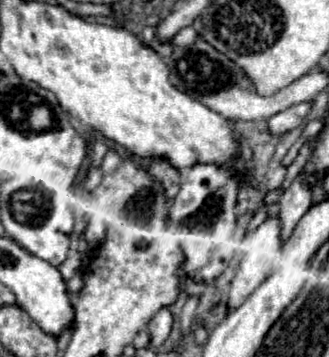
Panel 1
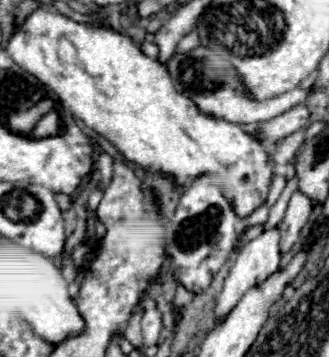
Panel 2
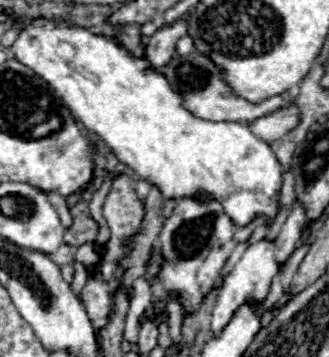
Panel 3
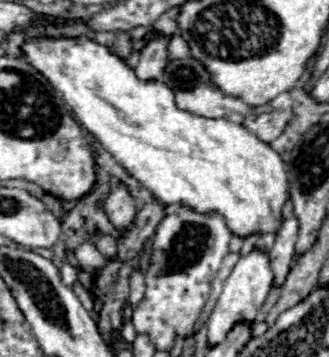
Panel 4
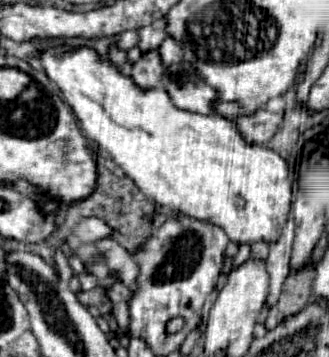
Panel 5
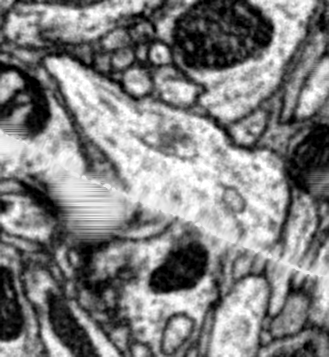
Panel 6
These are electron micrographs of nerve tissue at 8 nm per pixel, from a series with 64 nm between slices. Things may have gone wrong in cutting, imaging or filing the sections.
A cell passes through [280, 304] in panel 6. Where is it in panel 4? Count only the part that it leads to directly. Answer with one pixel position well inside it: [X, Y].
[285, 249]

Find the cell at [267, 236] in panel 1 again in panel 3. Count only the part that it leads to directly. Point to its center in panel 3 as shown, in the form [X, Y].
[251, 279]

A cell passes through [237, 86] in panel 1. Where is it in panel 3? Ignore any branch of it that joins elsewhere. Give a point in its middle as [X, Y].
[206, 92]

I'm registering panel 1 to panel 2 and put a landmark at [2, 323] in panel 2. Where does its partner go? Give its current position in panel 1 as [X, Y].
[8, 325]

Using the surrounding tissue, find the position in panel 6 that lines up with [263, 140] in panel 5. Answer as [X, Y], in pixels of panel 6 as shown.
[257, 137]

